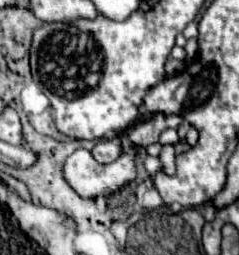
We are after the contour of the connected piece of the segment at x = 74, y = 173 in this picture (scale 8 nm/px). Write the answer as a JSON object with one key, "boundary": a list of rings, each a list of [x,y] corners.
{"boundary":[[[132,146],[112,164],[100,164],[88,150],[76,150],[64,164],[64,180],[82,198],[110,198],[136,178],[138,148]]]}

